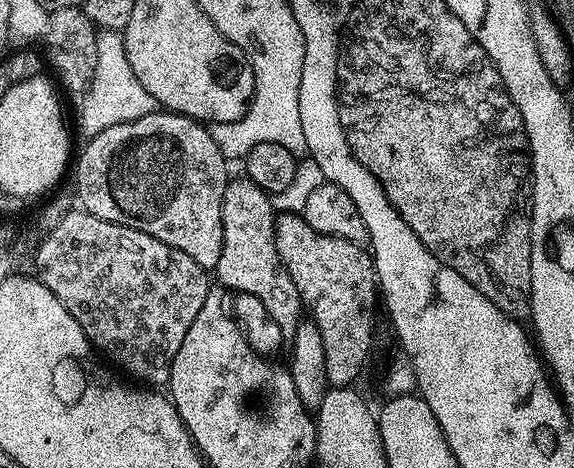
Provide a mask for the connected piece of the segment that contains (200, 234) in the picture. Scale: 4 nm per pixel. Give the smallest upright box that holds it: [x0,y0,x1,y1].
[73,111,228,271]

